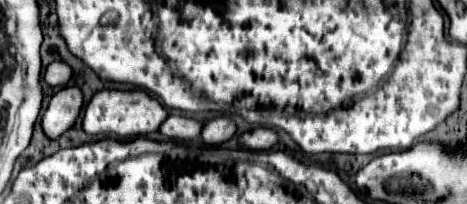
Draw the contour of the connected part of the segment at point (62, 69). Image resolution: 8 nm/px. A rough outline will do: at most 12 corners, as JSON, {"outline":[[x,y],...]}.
{"outline":[[61,61],[47,65],[43,81],[51,87],[71,79],[71,67]]}

